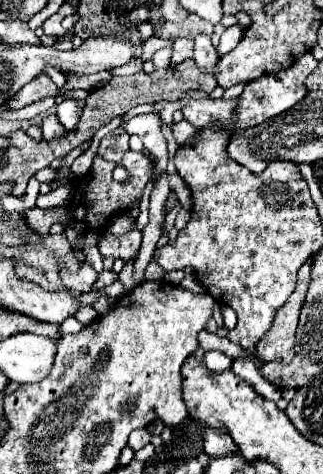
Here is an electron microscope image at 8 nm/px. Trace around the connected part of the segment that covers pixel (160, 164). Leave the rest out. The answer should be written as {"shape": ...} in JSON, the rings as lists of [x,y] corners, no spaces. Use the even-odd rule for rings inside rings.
{"shape":[[[157,113],[131,117],[131,121],[125,121],[125,125],[121,125],[121,127],[129,135],[141,137],[145,151],[153,155],[157,169],[167,169],[167,141],[161,133],[161,121],[159,121]]]}

